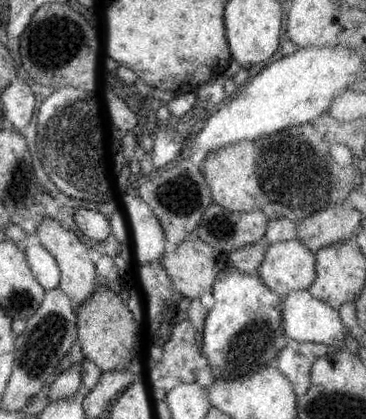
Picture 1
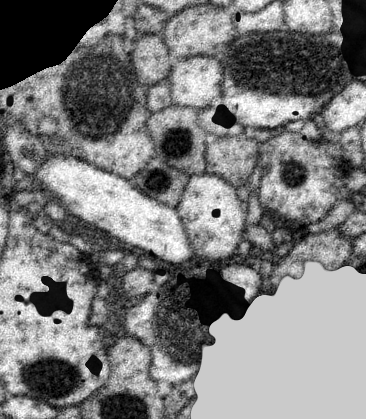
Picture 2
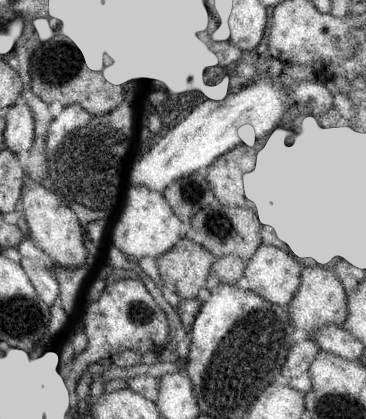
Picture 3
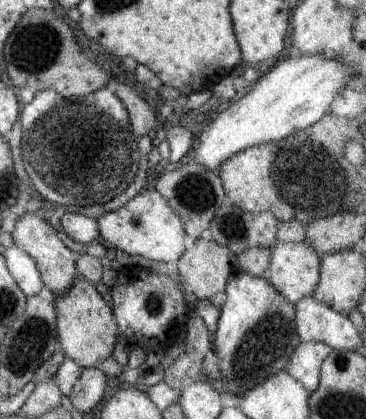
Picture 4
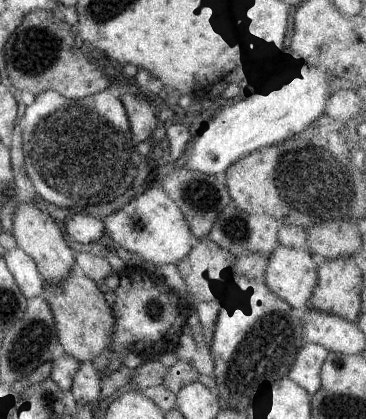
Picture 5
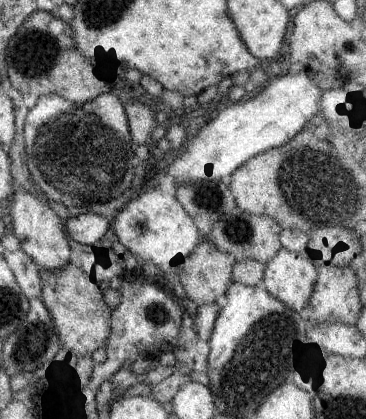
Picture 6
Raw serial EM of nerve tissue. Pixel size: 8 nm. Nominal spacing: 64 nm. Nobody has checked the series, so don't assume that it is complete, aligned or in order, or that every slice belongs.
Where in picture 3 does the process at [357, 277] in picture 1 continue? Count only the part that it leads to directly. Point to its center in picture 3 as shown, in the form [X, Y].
[322, 302]

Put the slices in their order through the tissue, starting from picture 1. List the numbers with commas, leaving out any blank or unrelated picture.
1, 4, 5, 6, 3, 2

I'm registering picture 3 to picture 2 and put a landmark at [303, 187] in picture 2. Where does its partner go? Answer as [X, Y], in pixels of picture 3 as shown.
[124, 318]

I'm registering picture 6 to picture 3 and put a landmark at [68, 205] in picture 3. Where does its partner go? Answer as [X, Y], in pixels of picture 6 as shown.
[52, 199]

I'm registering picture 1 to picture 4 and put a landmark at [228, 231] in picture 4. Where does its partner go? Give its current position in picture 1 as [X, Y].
[216, 233]

